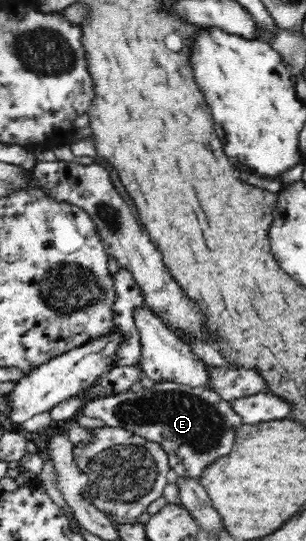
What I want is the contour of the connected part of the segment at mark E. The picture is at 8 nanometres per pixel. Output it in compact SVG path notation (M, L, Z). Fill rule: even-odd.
M169 381L156 382L151 388L144 387L139 392L127 390L117 395L91 400L82 406L80 414L89 418L99 418L109 426L124 428L133 434L144 436L151 442L158 442L168 454L172 475L191 476L198 480L209 464L231 451L235 429L243 423L241 417L232 409L231 403L223 400L208 387L189 386Z

